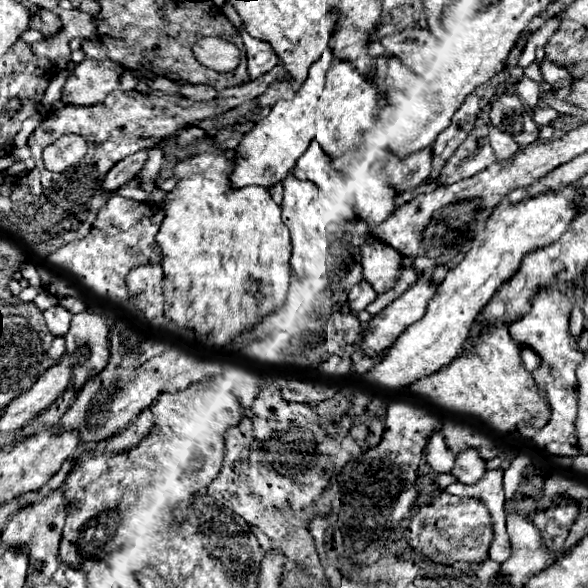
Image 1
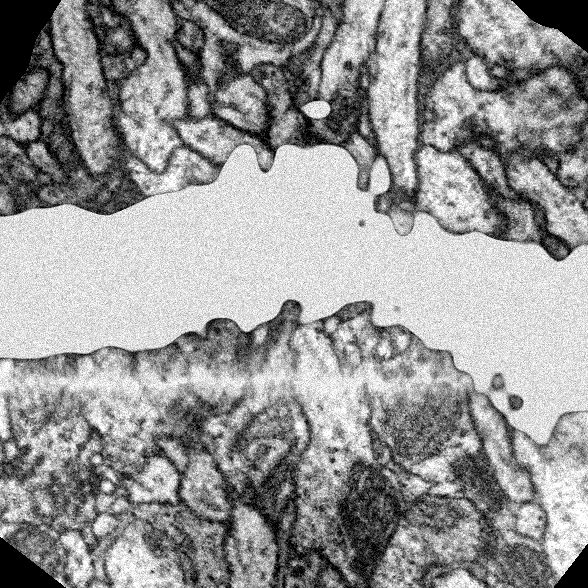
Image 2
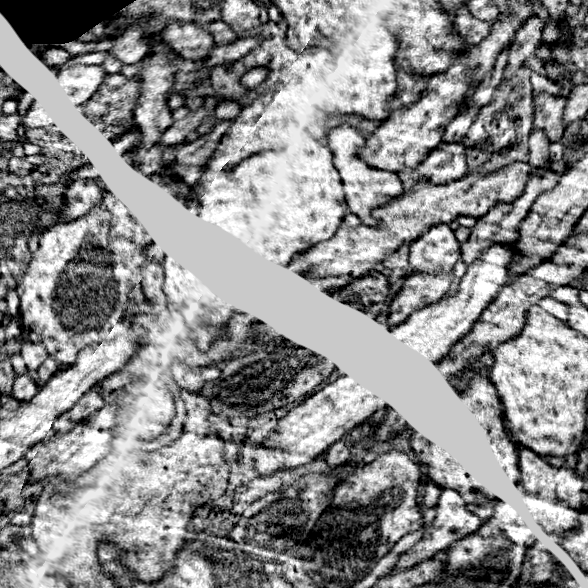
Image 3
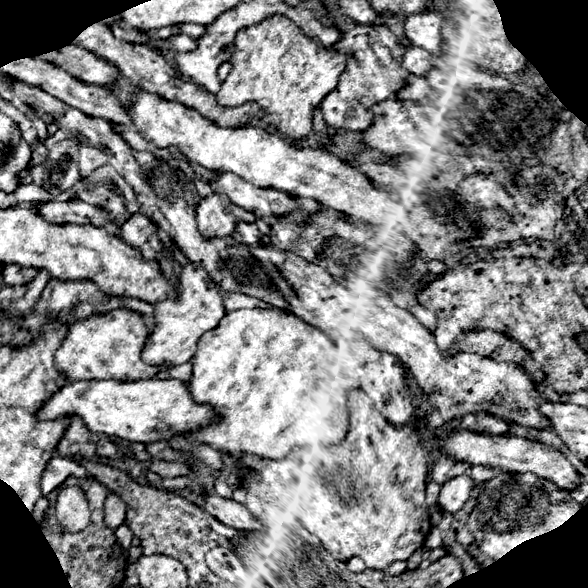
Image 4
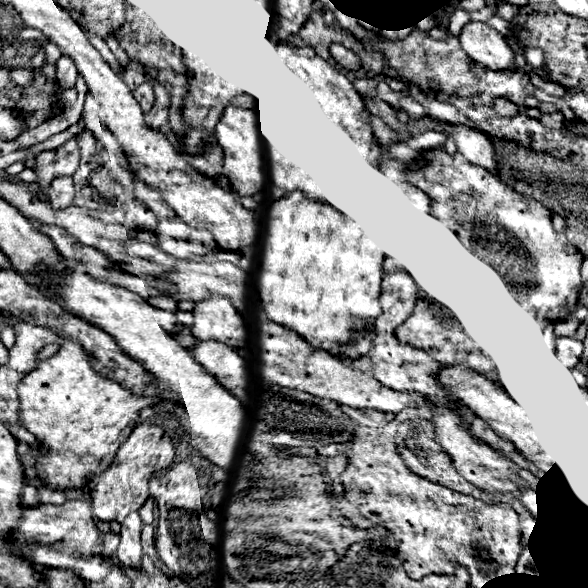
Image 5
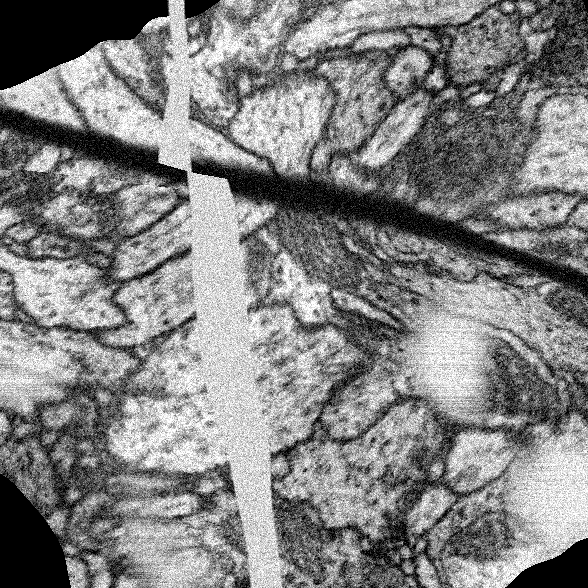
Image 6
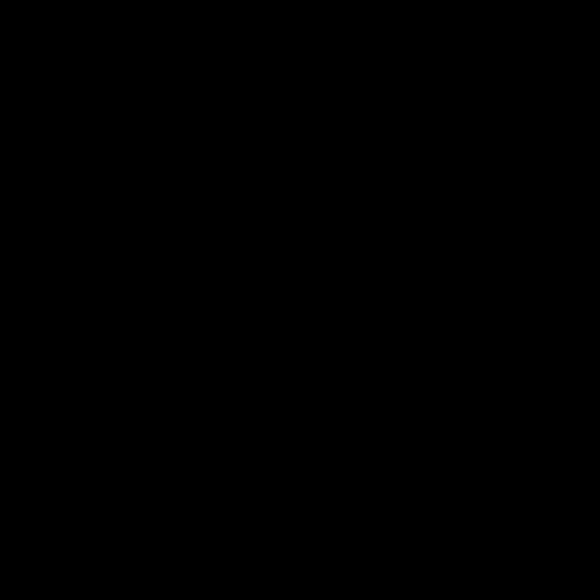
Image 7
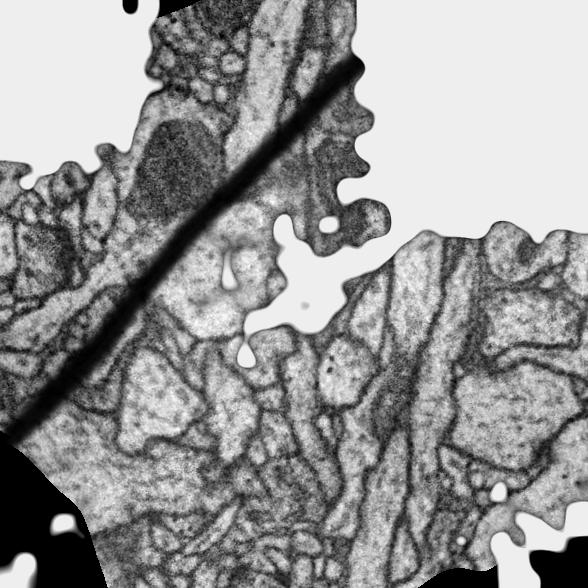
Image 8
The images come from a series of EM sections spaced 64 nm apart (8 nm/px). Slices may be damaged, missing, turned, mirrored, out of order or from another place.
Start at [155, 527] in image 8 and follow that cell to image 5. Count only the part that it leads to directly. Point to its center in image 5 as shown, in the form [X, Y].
[144, 95]

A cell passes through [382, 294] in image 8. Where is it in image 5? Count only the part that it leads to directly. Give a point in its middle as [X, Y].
[216, 357]

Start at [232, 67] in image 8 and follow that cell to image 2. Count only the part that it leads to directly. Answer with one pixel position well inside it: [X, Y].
[159, 480]

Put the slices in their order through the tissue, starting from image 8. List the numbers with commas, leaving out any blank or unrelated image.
8, 3, 5, 4, 1, 6, 2

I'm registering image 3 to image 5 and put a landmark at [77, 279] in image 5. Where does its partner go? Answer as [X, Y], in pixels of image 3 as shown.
[517, 237]

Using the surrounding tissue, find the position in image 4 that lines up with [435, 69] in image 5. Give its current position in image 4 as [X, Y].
[164, 521]

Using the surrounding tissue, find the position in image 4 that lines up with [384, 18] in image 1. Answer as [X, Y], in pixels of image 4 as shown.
[0, 354]

